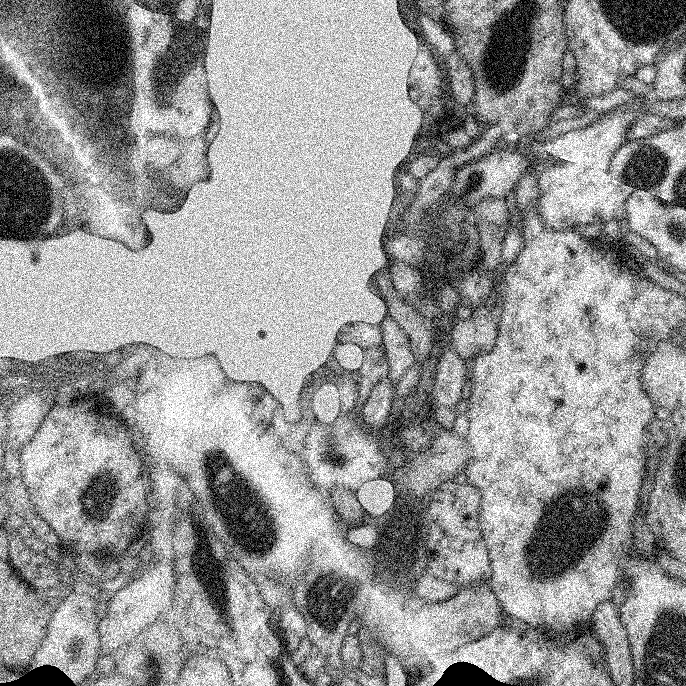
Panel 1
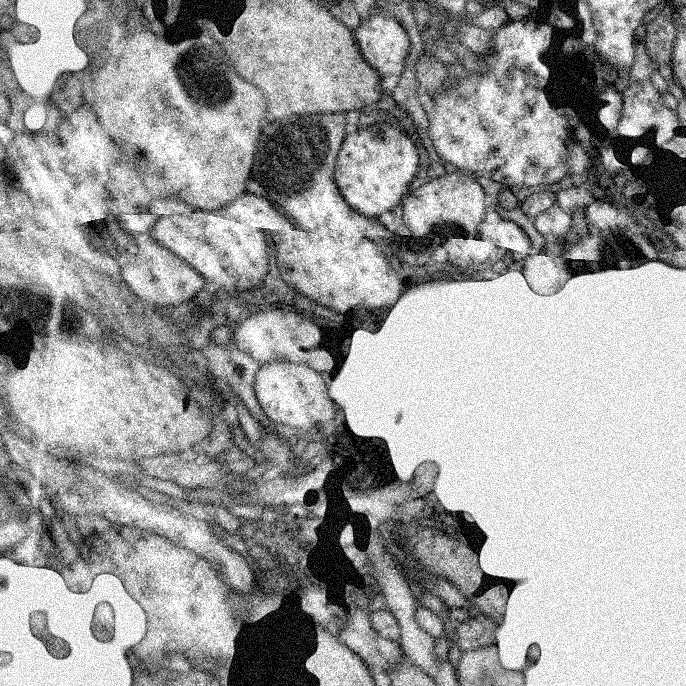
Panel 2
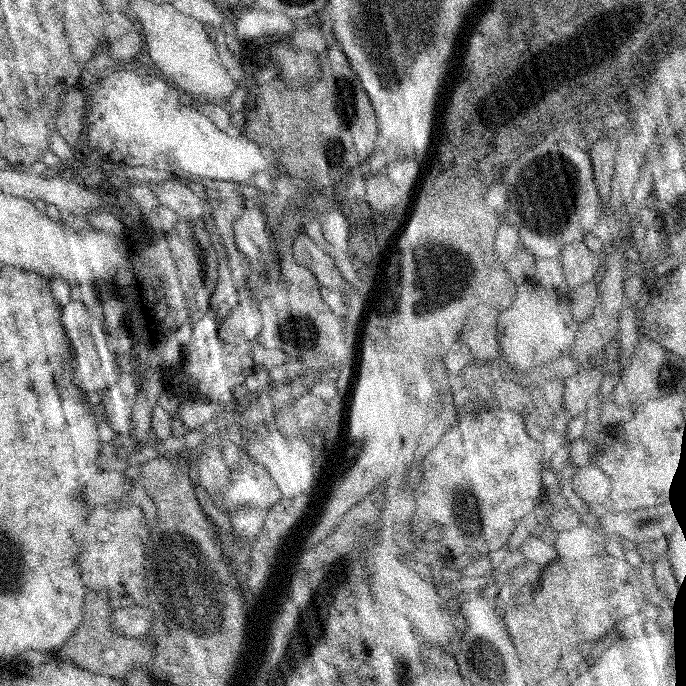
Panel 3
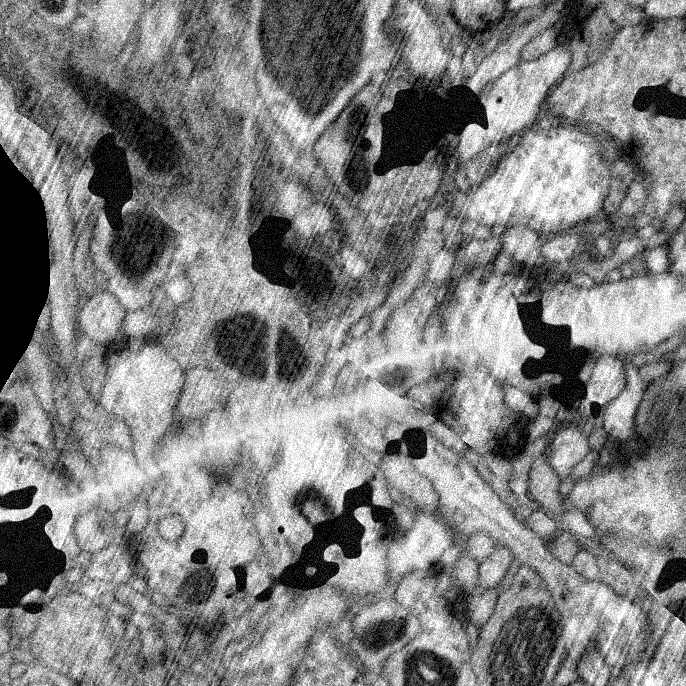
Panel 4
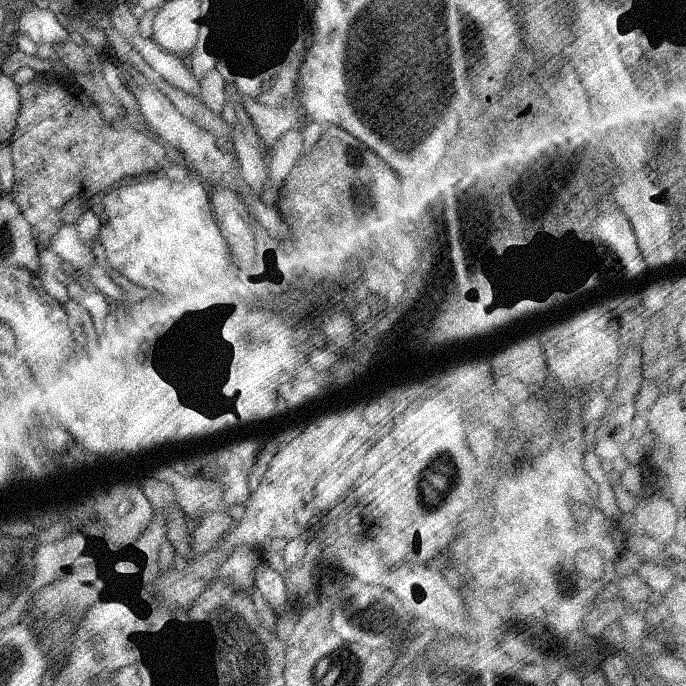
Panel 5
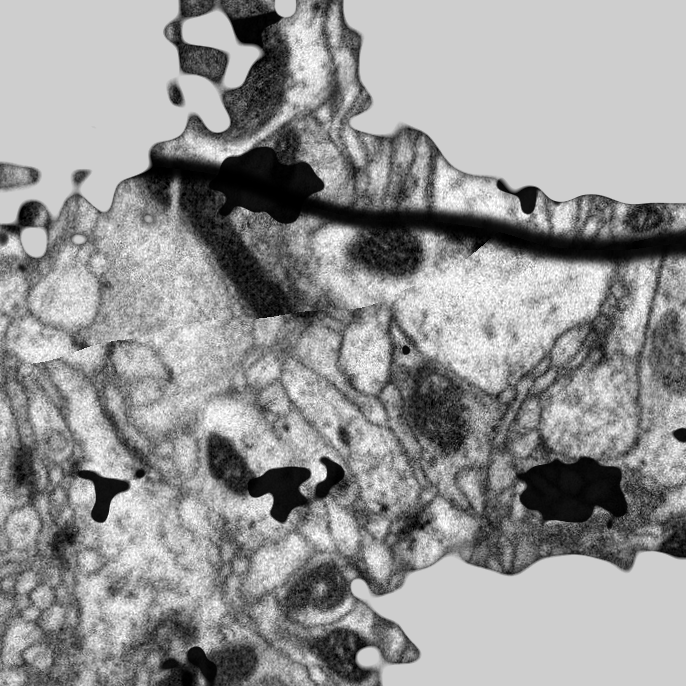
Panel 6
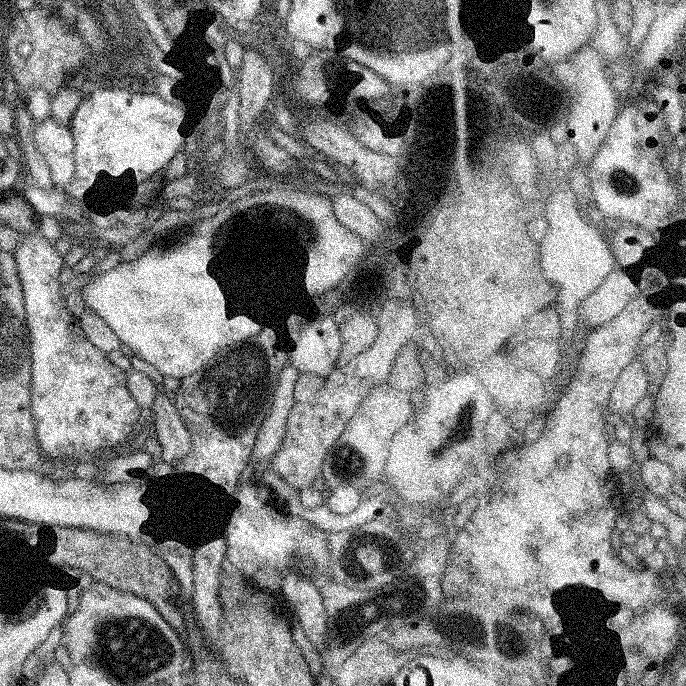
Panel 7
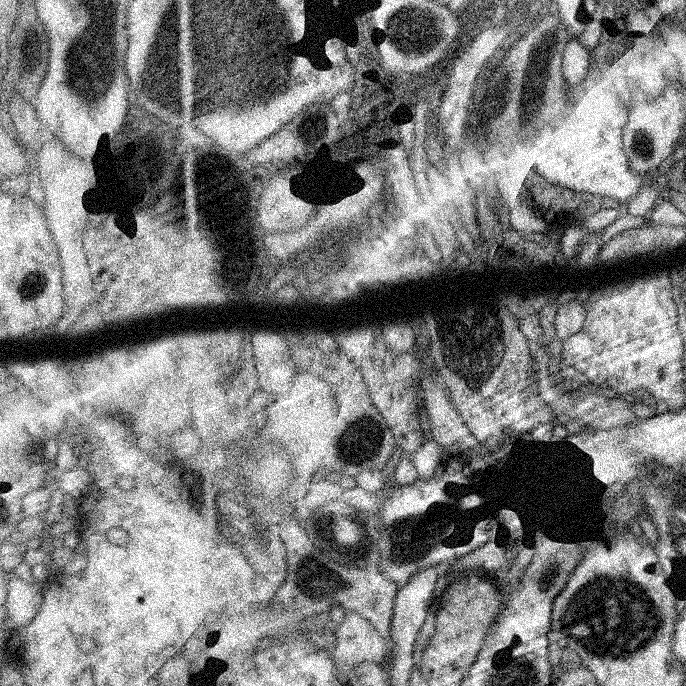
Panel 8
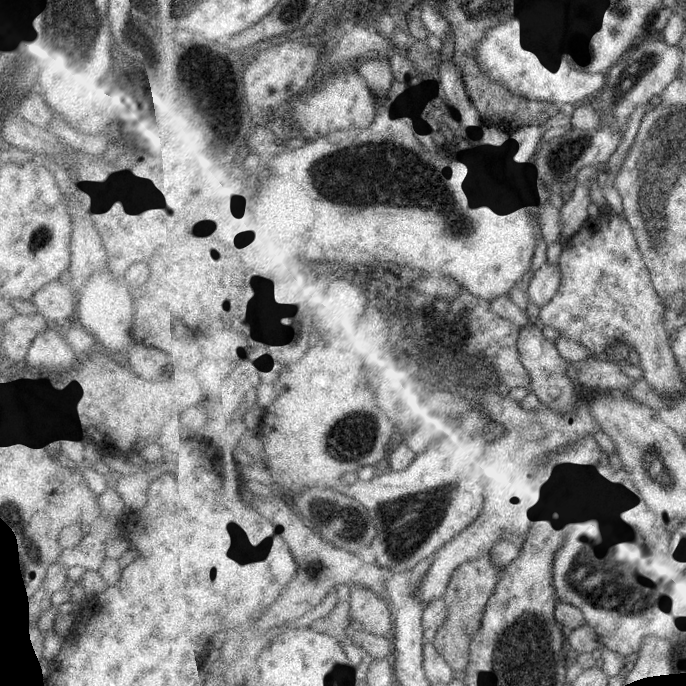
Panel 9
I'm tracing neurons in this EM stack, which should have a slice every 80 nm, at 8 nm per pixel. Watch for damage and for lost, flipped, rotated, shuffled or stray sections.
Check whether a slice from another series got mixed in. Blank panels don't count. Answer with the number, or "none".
2

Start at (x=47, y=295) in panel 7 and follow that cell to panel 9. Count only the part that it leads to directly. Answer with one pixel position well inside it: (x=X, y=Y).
(x=607, y=294)

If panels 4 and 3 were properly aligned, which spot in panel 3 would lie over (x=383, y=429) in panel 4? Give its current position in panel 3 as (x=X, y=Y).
(x=339, y=372)

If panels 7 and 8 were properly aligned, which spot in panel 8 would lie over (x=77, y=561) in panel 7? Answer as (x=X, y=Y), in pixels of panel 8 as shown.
(x=642, y=515)

